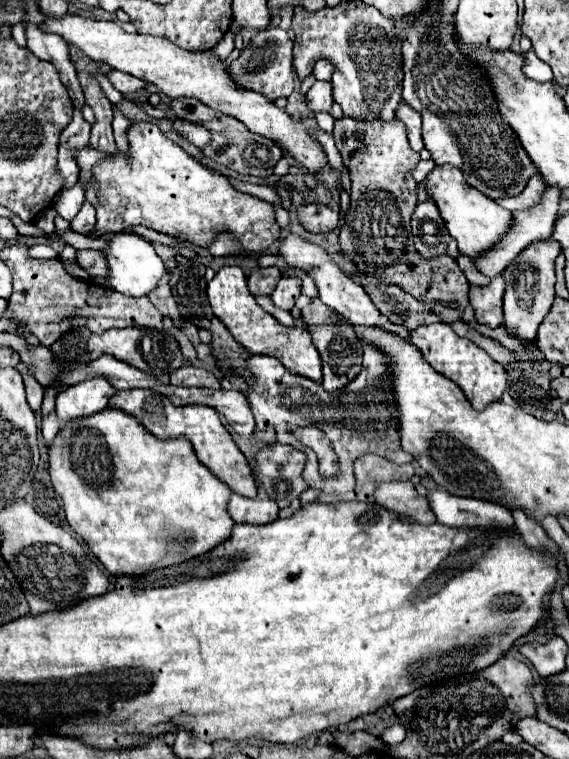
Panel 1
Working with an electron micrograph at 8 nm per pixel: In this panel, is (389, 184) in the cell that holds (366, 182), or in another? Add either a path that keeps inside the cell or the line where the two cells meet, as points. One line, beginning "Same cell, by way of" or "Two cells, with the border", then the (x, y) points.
Same cell, by way of (375, 176)

